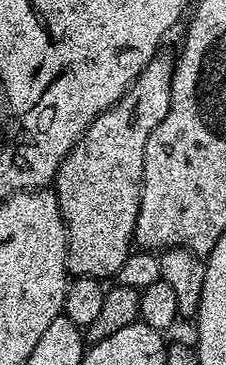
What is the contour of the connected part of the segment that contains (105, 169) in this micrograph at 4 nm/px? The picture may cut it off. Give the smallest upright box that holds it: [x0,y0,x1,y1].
[52,52,175,279]

